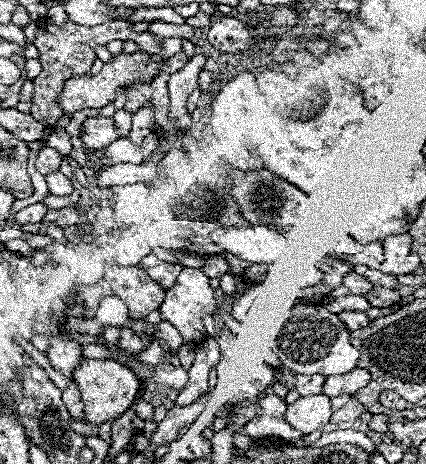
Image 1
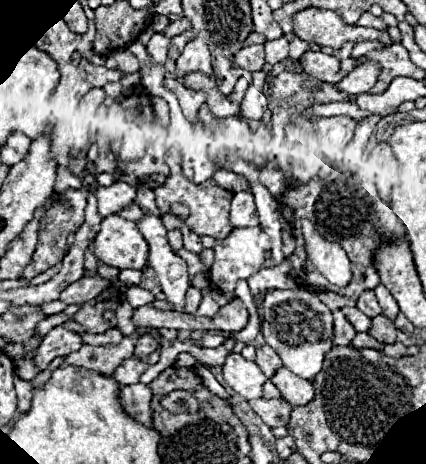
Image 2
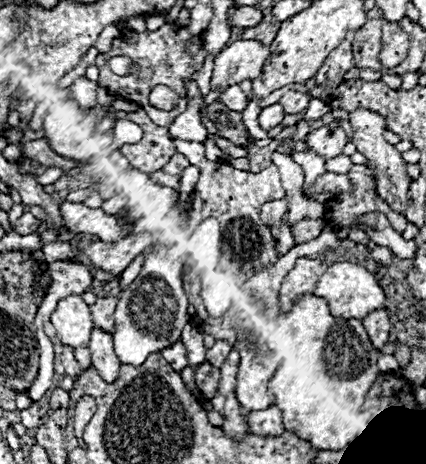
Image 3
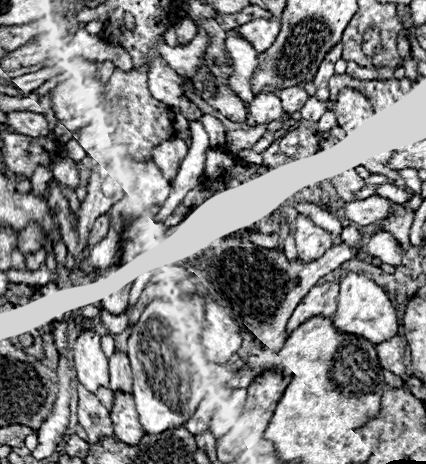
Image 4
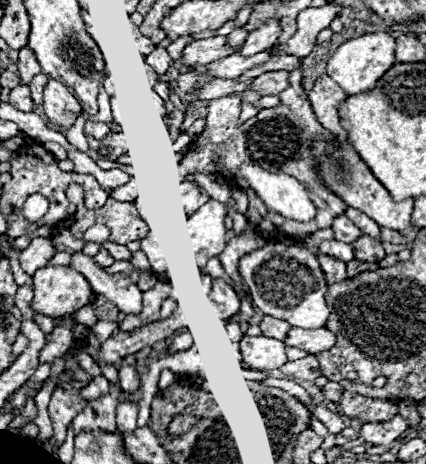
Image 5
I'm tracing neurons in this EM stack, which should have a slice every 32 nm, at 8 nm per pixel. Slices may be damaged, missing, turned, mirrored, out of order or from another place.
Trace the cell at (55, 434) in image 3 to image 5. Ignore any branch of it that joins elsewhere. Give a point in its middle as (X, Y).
(355, 406)

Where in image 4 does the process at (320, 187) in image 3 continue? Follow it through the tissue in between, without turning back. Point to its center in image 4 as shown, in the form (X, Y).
(367, 212)

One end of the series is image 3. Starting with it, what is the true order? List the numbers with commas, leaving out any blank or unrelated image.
3, 1, 5, 2, 4

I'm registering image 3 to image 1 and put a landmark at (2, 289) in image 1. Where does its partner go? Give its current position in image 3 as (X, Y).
(153, 53)

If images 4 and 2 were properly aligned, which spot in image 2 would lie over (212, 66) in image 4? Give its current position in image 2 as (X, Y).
(195, 113)

